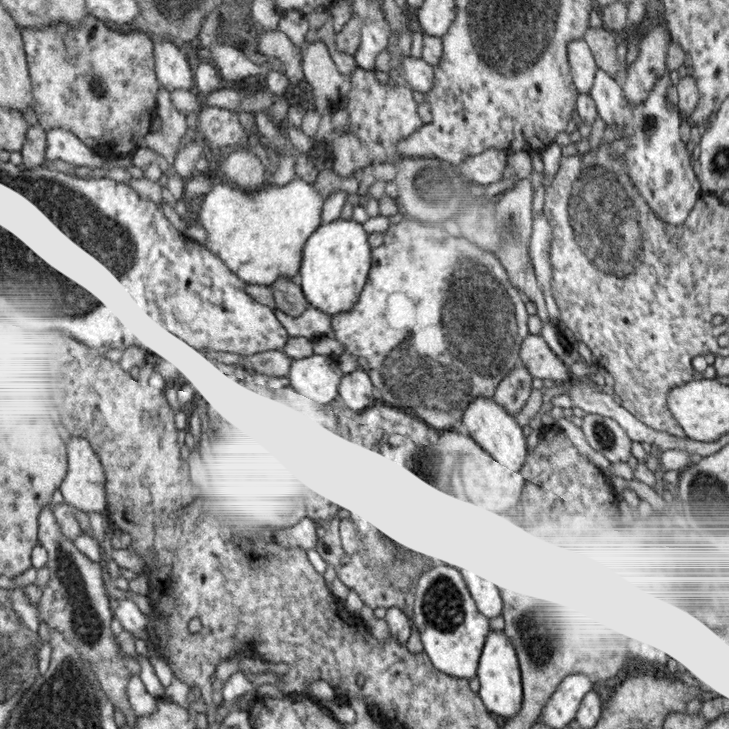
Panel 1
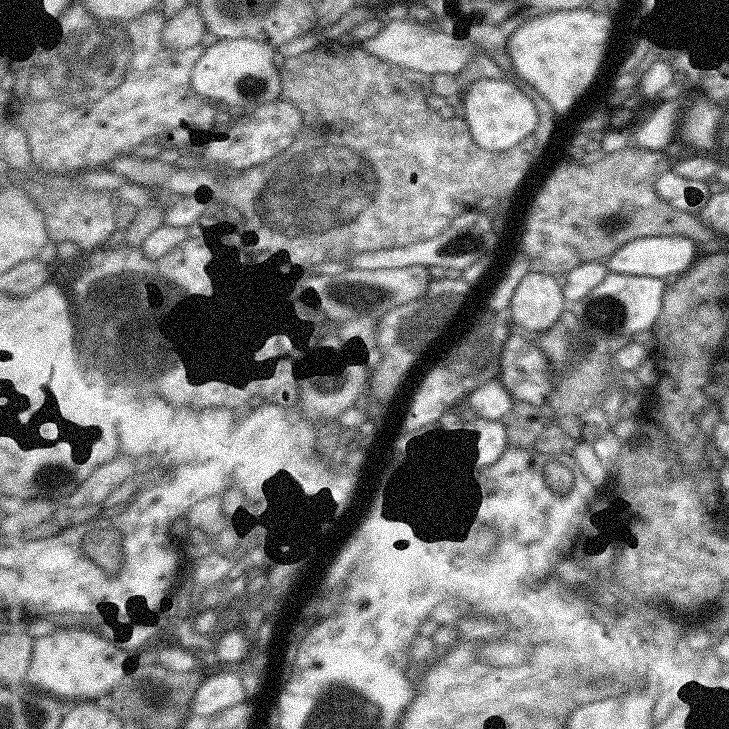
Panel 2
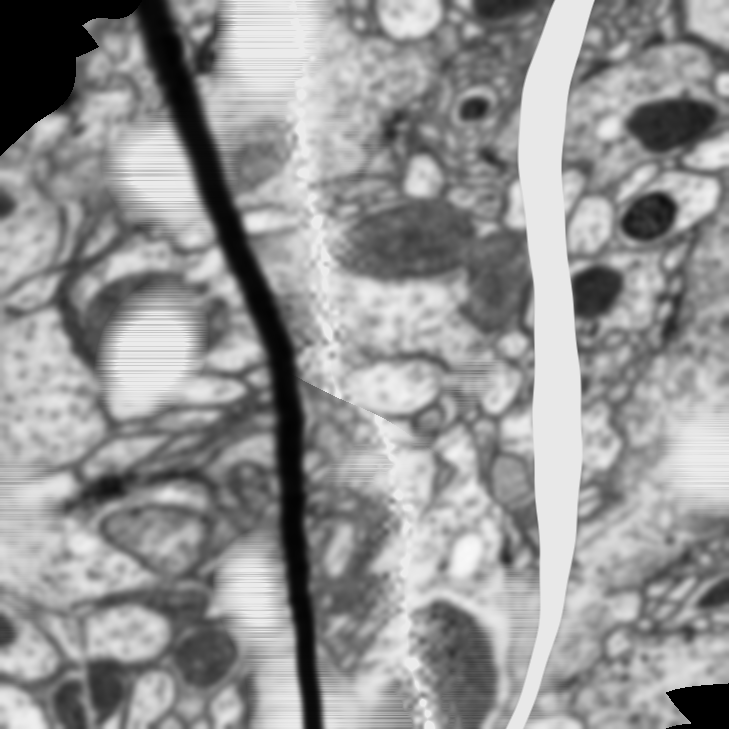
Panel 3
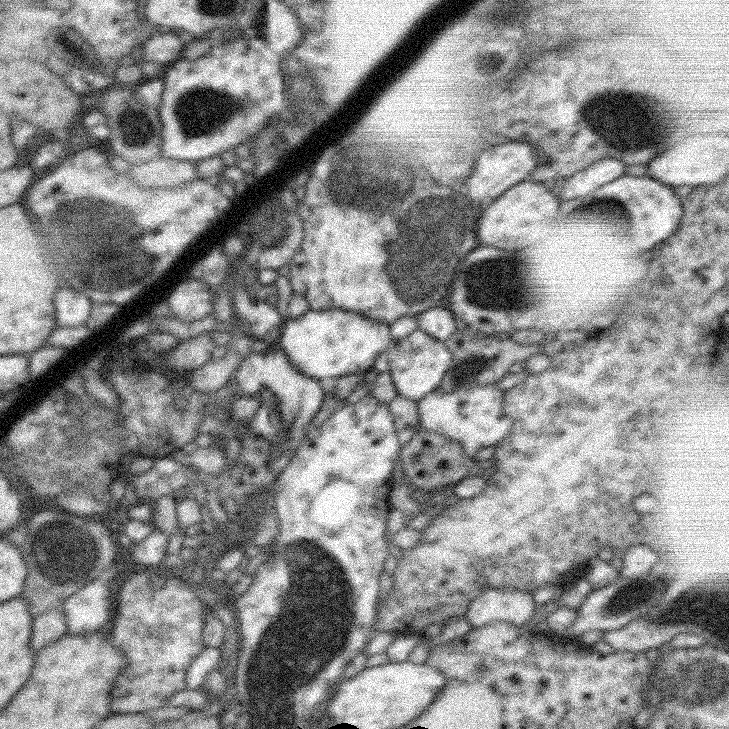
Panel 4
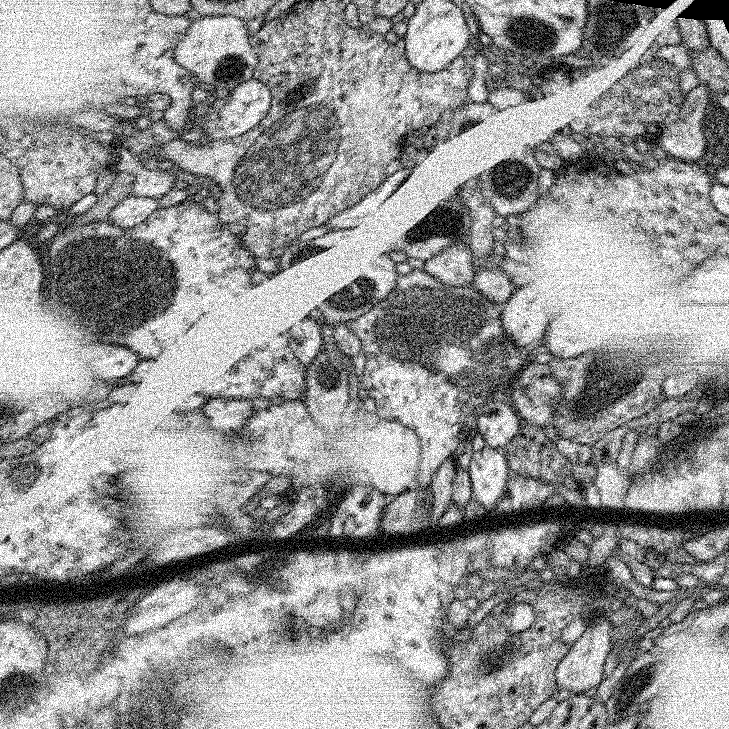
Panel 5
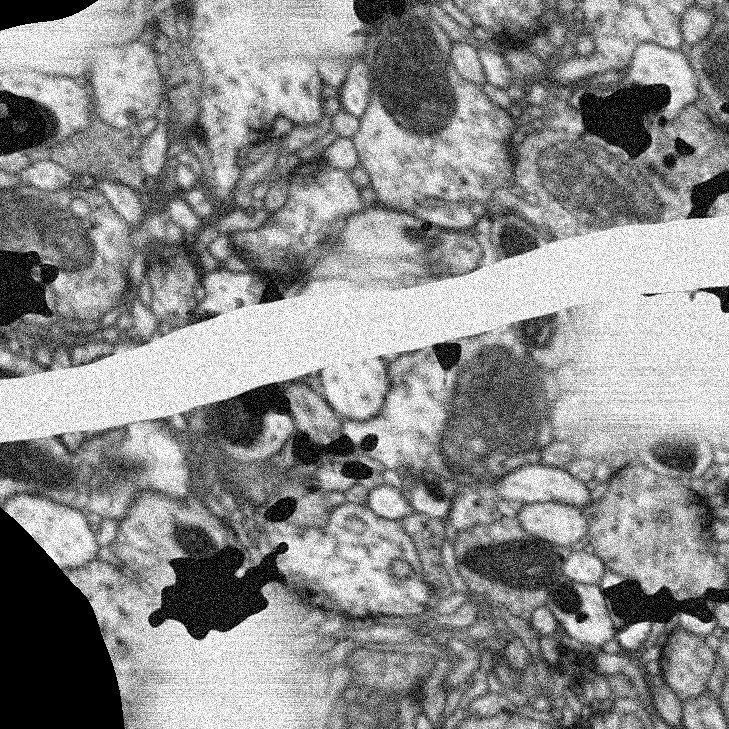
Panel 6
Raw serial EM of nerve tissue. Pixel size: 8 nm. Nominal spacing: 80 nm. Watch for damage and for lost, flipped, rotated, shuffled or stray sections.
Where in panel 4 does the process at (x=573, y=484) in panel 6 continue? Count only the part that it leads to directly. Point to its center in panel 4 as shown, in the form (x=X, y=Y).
(x=500, y=168)

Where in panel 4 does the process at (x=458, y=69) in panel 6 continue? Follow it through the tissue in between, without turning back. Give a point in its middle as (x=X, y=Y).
(x=163, y=173)

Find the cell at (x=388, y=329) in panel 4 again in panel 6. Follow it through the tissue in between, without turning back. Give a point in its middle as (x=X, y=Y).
(x=355, y=386)

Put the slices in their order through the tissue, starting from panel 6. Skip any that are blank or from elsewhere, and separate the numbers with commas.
6, 5, 2, 1, 3, 4

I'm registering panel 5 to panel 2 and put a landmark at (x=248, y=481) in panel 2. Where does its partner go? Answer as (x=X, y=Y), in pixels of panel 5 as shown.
(x=238, y=456)

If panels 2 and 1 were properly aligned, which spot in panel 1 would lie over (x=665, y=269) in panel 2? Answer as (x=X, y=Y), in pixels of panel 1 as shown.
(x=485, y=683)

